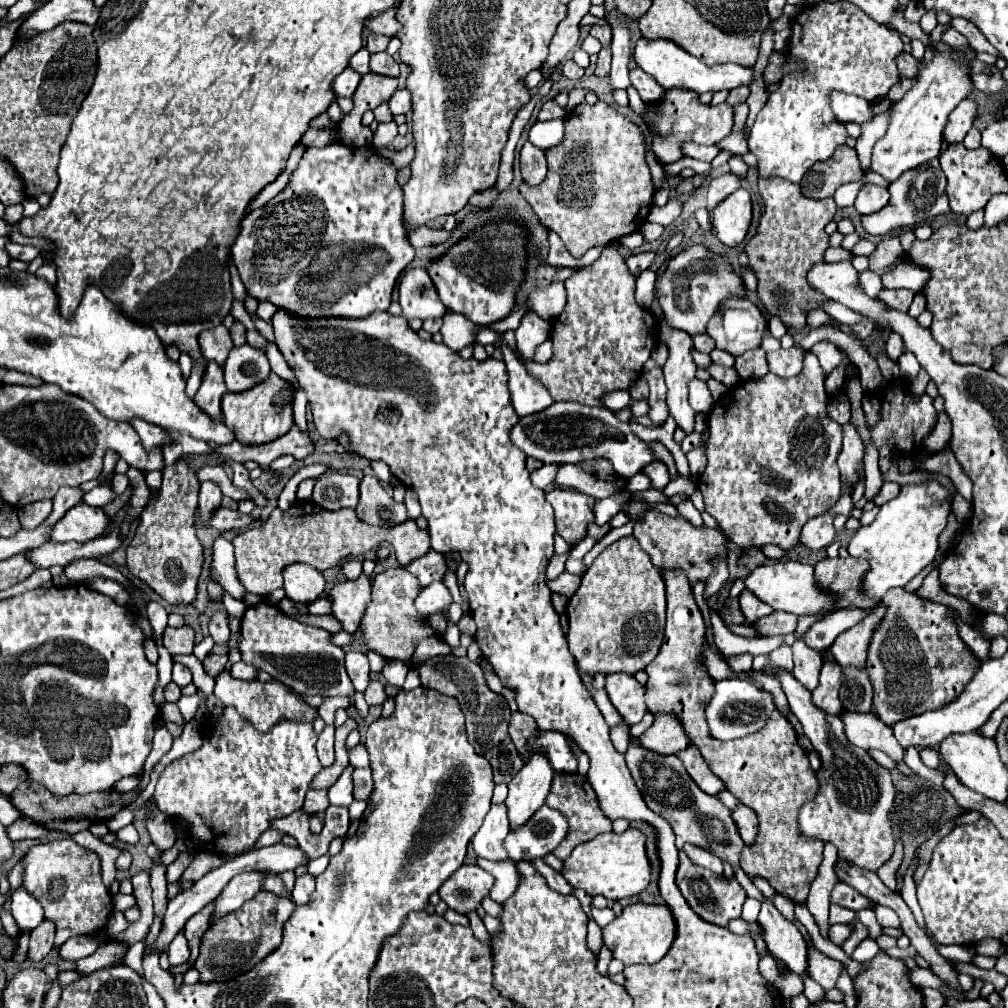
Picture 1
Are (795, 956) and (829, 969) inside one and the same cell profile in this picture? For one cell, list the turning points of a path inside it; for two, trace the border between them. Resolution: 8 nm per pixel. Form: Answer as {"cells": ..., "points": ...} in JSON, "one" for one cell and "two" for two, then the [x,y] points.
{"cells":"two","points":[[804,932],[804,937],[807,943],[806,973],[808,979],[813,979],[817,984],[819,984],[820,987],[823,987],[826,991]]}

